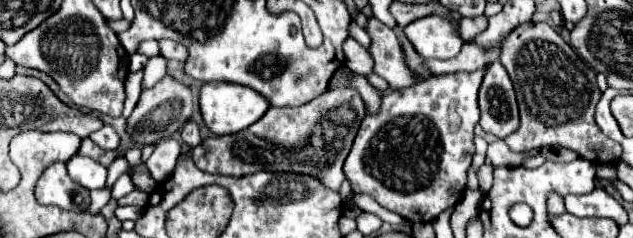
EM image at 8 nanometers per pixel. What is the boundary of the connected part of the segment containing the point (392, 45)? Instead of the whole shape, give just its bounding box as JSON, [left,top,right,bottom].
[368,17,422,89]

